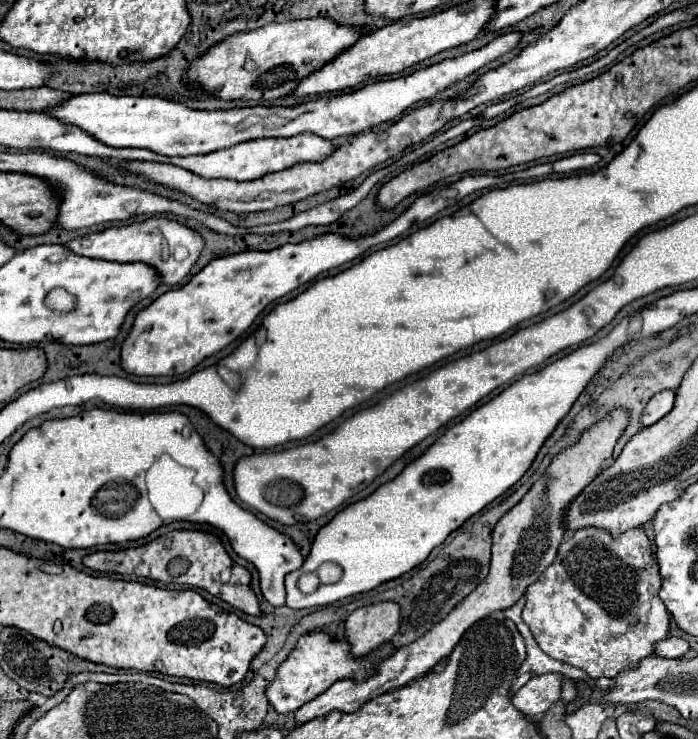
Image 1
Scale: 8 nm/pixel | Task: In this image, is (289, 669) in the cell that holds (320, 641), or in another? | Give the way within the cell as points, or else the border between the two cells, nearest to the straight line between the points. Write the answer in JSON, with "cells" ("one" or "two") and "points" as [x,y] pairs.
{"cells":"one","points":[[307,660]]}

